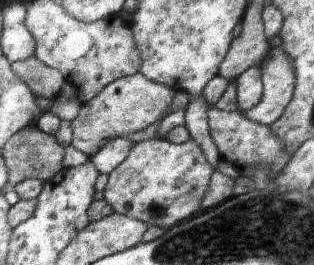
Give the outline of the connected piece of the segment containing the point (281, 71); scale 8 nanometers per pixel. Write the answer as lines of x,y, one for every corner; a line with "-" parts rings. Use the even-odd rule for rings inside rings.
278,43
270,47
269,55
263,60
261,67
263,71
263,98
259,104
256,104
255,108
250,108
250,110
241,113
247,116
248,120
256,122
256,124
268,126
276,123
276,120
283,116
288,104
291,102
295,92
295,76
290,56
280,48

